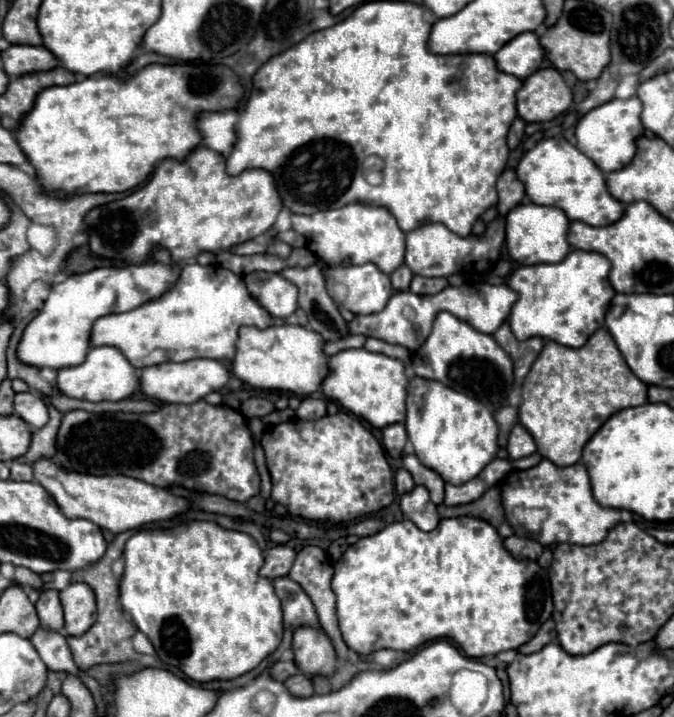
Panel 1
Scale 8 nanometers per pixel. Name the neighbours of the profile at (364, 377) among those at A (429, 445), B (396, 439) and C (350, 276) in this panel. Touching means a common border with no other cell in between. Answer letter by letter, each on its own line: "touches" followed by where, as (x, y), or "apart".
A: touches (406, 399)
B: touches (393, 424)
C: apart

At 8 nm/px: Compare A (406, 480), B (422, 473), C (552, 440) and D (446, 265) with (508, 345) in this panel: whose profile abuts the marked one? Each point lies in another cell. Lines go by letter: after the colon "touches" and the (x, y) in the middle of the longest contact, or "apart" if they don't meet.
A: apart
B: apart
C: touches (532, 364)
D: apart

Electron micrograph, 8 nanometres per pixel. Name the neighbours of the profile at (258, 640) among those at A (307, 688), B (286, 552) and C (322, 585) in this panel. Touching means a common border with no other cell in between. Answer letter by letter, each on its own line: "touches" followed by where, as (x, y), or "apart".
A: apart
B: touches (261, 567)
C: apart

